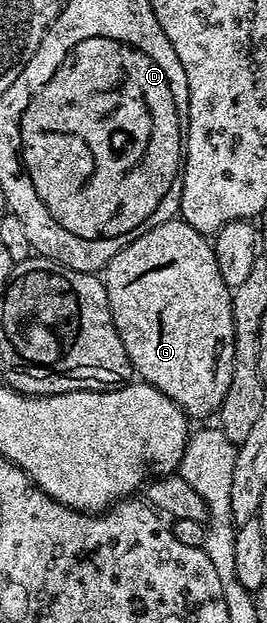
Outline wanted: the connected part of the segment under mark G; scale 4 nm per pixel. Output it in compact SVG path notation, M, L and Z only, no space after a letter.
M172 219L145 231L133 243L129 243L117 255L113 255L111 262L101 273L103 286L109 295L109 307L113 315L113 323L117 327L117 335L121 335L121 343L125 343L125 355L129 355L129 363L137 374L140 382L151 385L157 391L164 393L173 403L187 414L188 418L207 417L216 412L225 399L225 391L229 391L229 379L233 379L233 311L231 310L232 289L227 286L225 279L221 279L221 271L217 271L217 259L212 242L204 234L198 233L189 223L182 219Z

